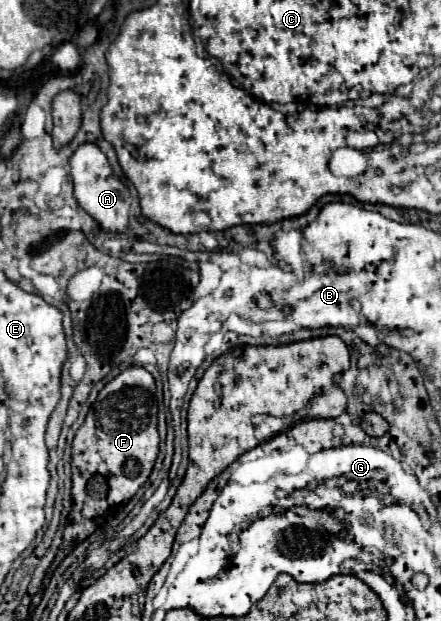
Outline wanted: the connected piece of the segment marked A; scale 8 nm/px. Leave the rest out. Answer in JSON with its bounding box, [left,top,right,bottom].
[70,142,130,232]

